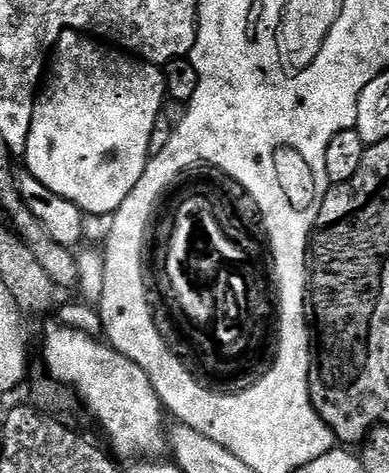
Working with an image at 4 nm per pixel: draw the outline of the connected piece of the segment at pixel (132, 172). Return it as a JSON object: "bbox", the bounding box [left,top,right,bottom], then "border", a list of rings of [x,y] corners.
{"bbox":[25,31,166,214],"border":[[[63,31],[61,37],[55,43],[54,51],[49,56],[45,82],[42,84],[35,101],[33,121],[29,129],[29,141],[27,142],[27,154],[25,156],[26,170],[33,177],[37,177],[37,181],[41,181],[41,185],[45,185],[49,189],[53,189],[53,193],[73,201],[73,205],[80,207],[86,214],[115,212],[121,205],[121,201],[125,201],[125,197],[129,197],[133,185],[137,185],[137,181],[141,181],[141,173],[147,168],[148,158],[152,154],[151,134],[155,128],[157,117],[162,112],[166,93],[163,72],[156,64],[147,63],[144,59],[140,59],[122,49],[116,49],[114,46],[108,45],[106,42],[82,31]]]}

